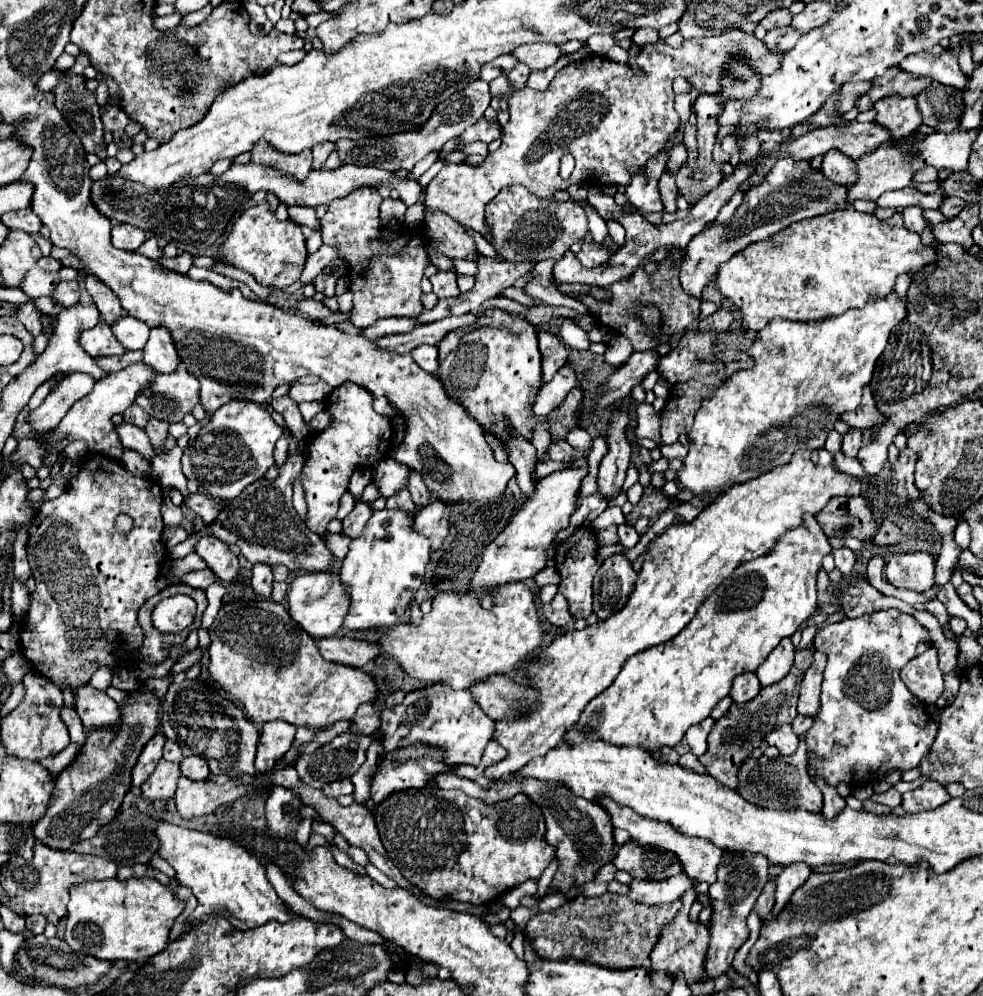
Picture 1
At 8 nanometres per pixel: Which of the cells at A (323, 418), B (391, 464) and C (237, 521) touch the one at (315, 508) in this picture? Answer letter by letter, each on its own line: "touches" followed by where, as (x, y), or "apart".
A: touches (326, 426)
B: touches (378, 460)
C: touches (311, 530)

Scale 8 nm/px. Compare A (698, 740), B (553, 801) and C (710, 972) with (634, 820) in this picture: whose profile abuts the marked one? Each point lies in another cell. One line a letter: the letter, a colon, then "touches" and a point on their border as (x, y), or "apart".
A: apart
B: touches (607, 814)
C: touches (716, 871)

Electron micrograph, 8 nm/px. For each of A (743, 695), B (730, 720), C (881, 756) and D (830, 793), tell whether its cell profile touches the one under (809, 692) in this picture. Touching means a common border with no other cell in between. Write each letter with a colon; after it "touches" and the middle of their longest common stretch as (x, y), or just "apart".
A: apart
B: touches (801, 679)
C: touches (822, 677)
D: apart

